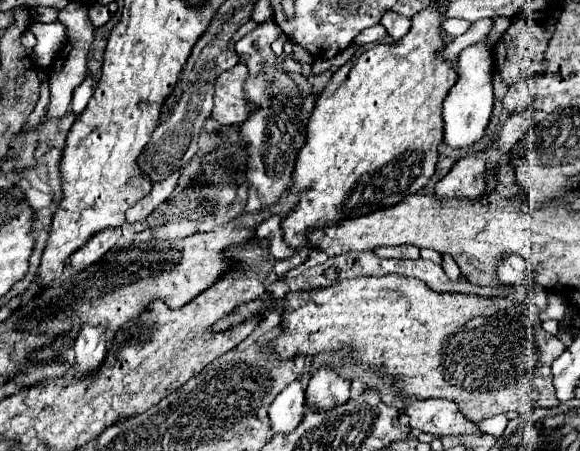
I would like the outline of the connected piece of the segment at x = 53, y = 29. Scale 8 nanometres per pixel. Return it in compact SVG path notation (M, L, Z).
M34 21L30 24L30 32L36 36L38 44L32 50L34 62L38 66L48 68L54 60L54 56L60 52L60 48L66 42L66 28L60 21L44 24L43 22Z

